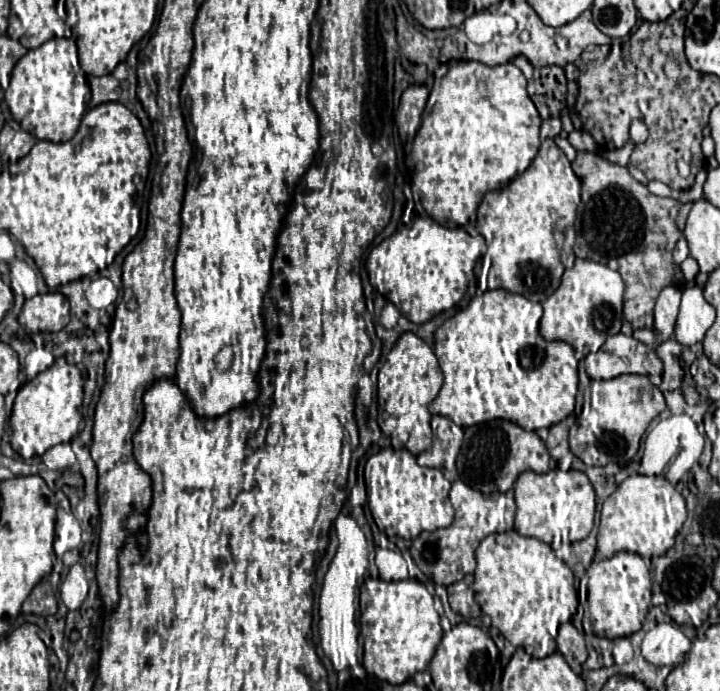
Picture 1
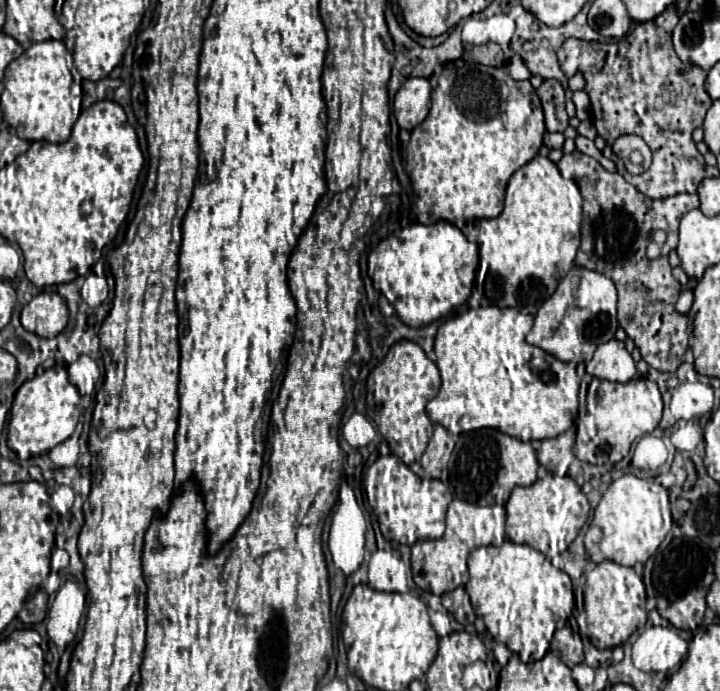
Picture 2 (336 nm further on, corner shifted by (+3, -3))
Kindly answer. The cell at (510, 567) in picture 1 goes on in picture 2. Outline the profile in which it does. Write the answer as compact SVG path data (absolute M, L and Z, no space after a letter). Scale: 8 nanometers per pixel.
M504 541L500 547L474 549L468 557L468 571L470 581L466 583L466 591L476 615L486 623L488 633L524 663L542 659L554 631L572 615L574 593L570 577L530 545L512 541Z

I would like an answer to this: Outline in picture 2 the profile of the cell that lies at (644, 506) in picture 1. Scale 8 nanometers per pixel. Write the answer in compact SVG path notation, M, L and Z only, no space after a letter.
M632 473L616 479L602 495L598 507L594 509L594 519L584 537L588 557L594 563L606 559L634 567L636 563L646 563L648 557L660 547L673 525L668 490L654 478L640 479Z

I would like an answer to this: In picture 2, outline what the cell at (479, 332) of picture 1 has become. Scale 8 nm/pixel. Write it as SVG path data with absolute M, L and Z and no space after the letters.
M478 307L440 325L434 339L436 365L442 375L440 393L426 405L432 423L444 425L450 433L466 433L482 427L500 429L520 441L550 439L574 425L578 415L580 378L576 364L562 363L540 347L526 343L526 333L532 329L534 317L522 315L518 309Z

